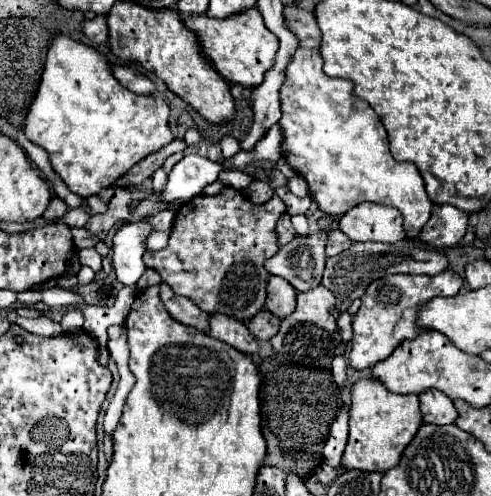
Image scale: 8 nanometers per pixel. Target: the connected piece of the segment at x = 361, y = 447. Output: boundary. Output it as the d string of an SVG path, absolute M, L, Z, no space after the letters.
M359 379L353 389L353 403L349 409L349 441L343 451L341 465L345 469L379 471L385 473L399 465L403 449L421 427L421 411L417 395L395 395L385 389L381 381Z

